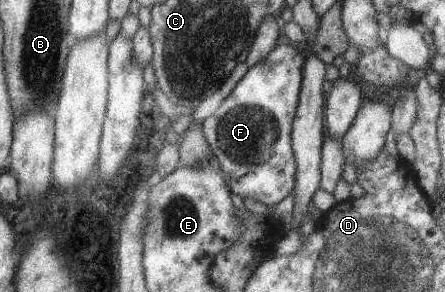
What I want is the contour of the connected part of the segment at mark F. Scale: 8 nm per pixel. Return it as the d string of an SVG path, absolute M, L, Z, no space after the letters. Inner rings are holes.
M286 44L276 45L261 61L255 62L241 76L211 115L201 122L201 129L212 157L223 171L229 191L241 199L252 198L266 206L275 206L291 194L295 185L295 162L291 151L291 125L298 104L305 51Z

